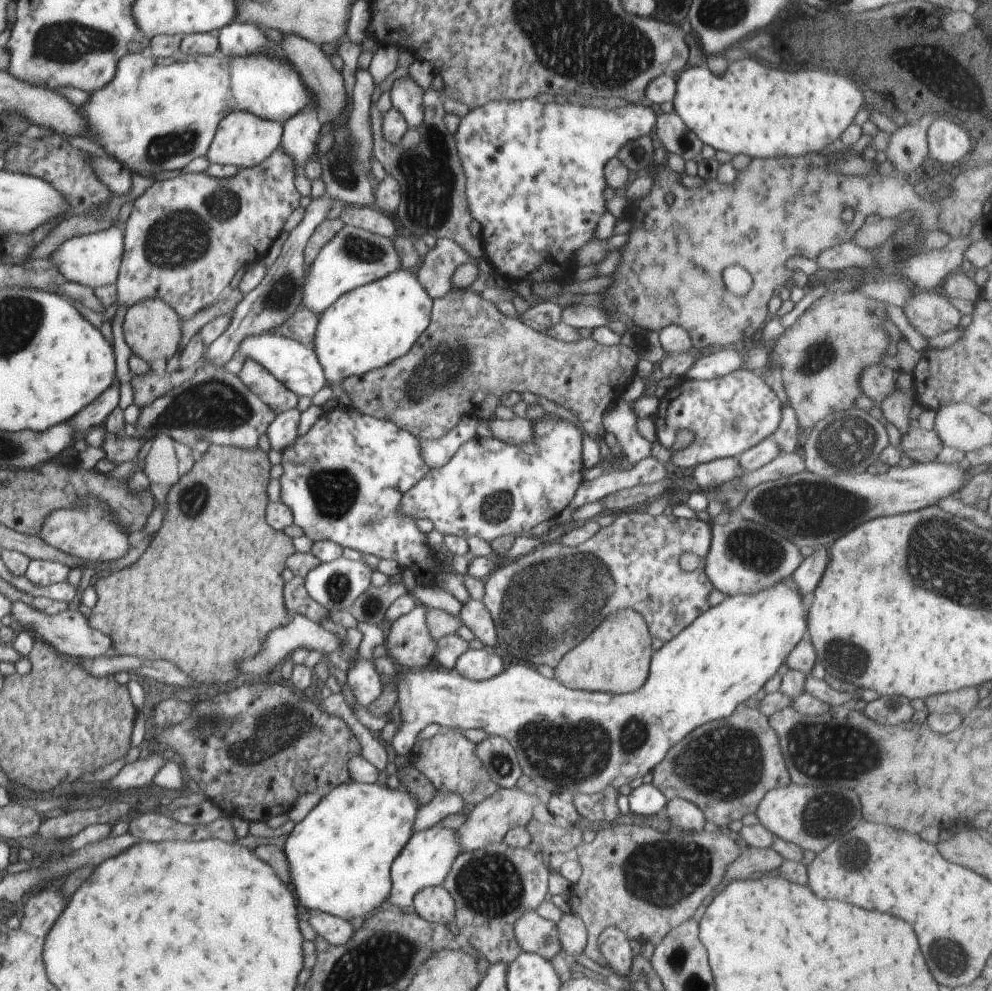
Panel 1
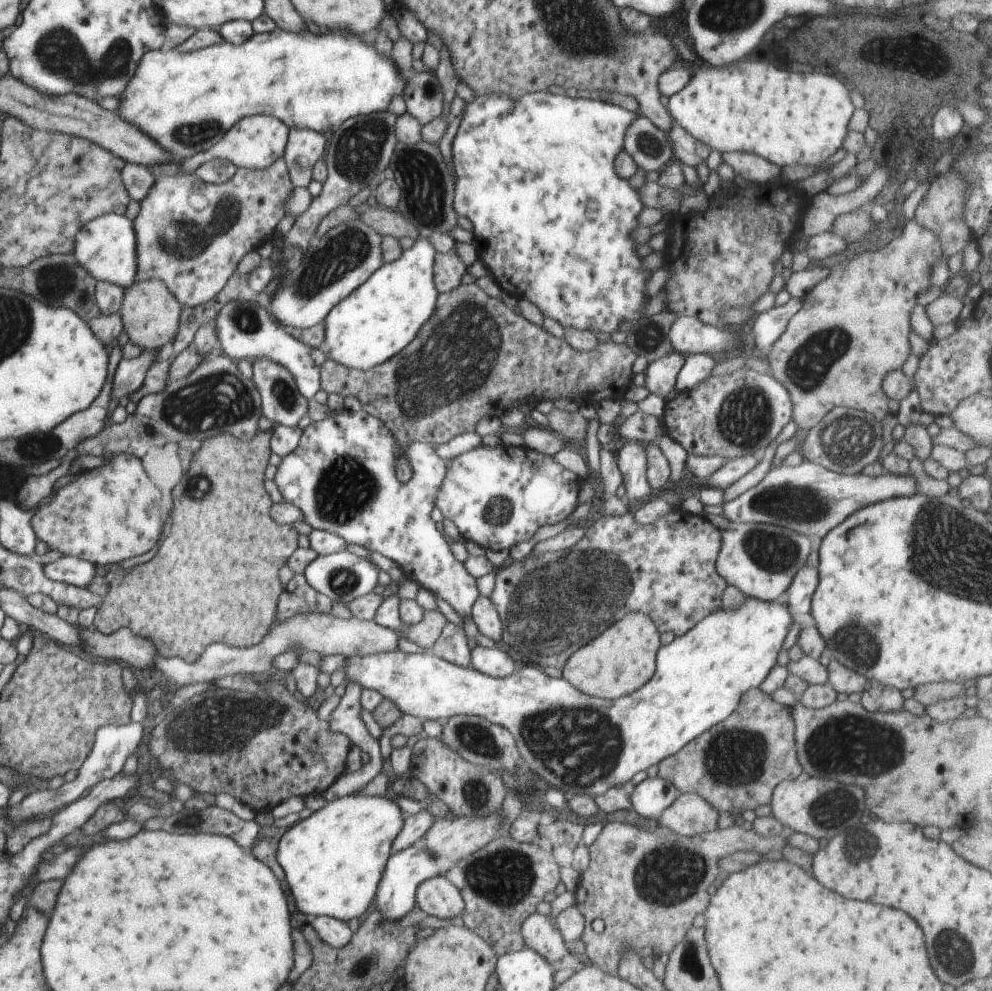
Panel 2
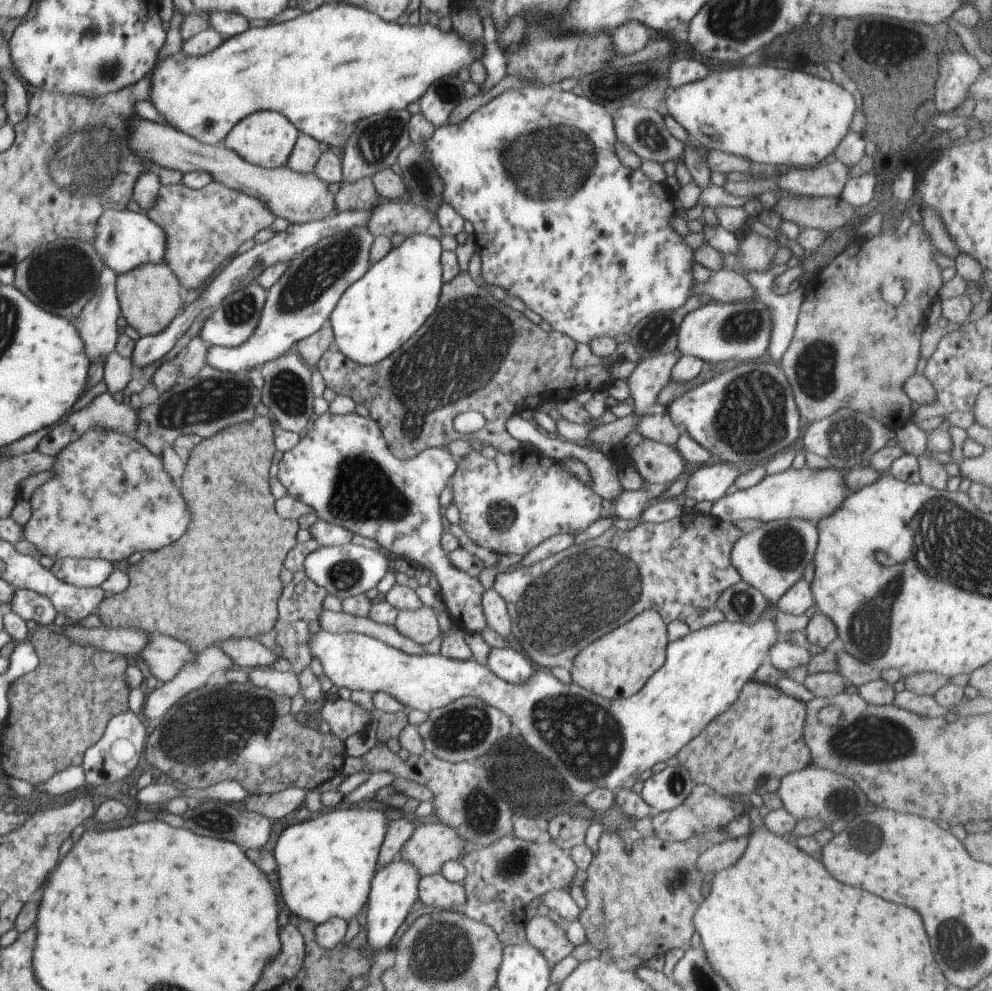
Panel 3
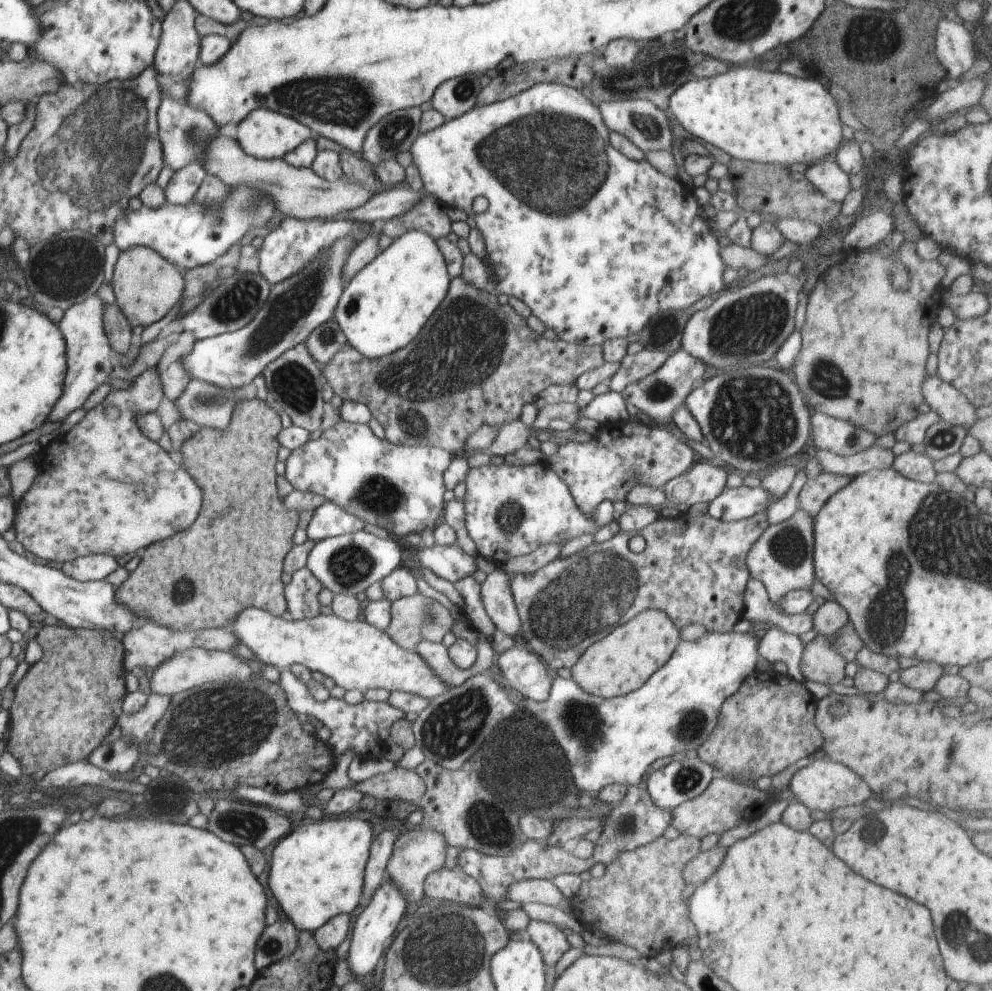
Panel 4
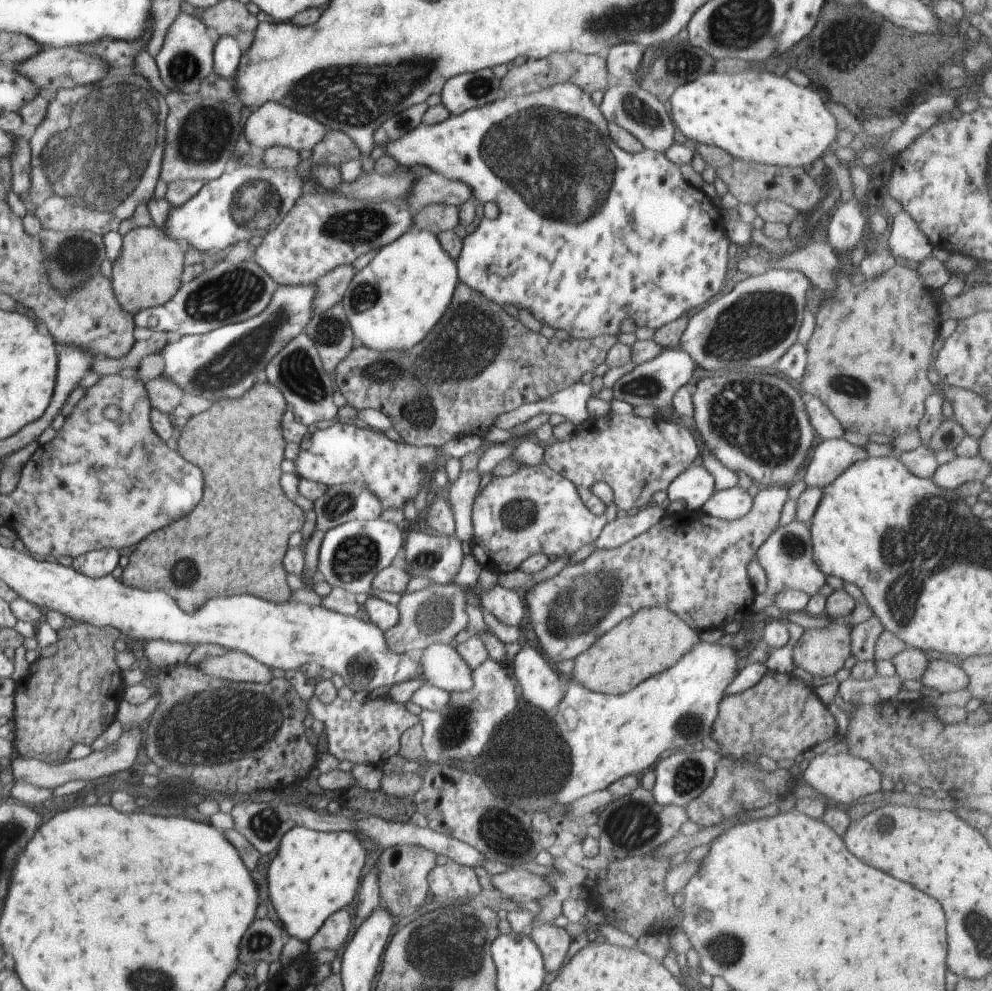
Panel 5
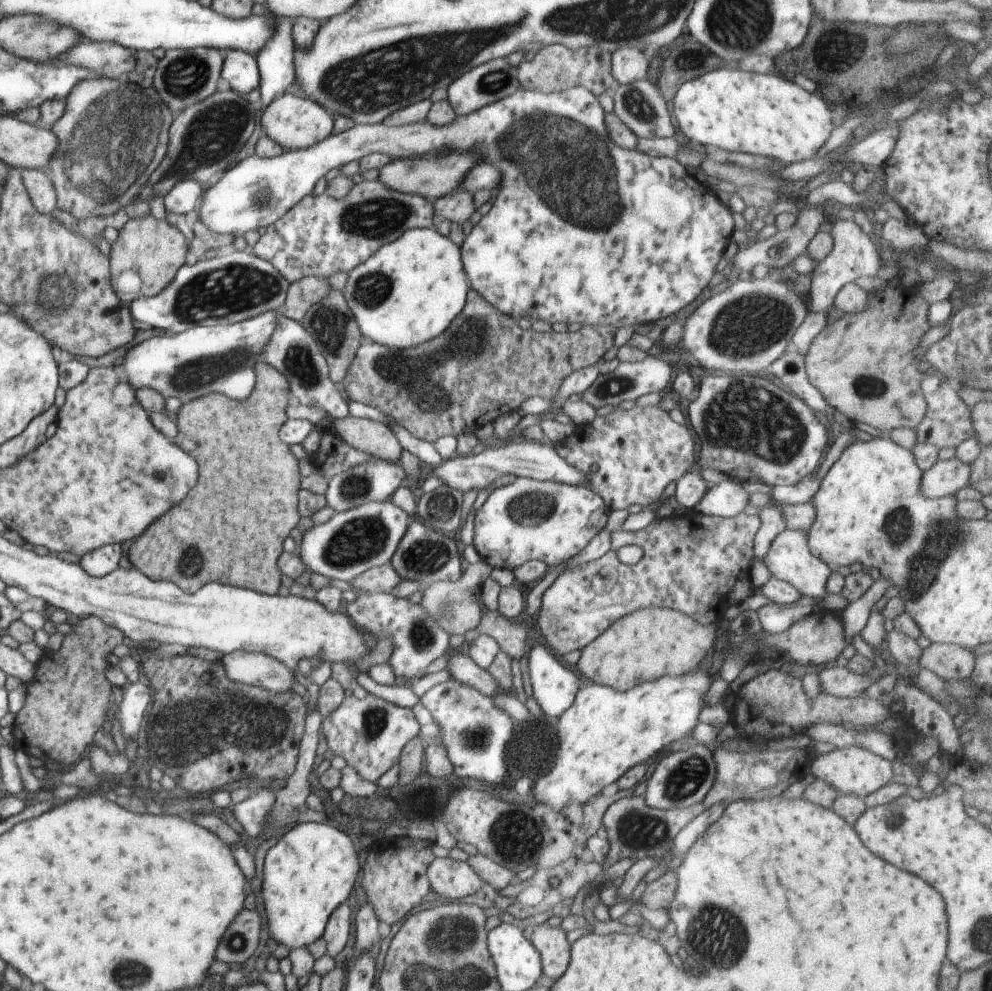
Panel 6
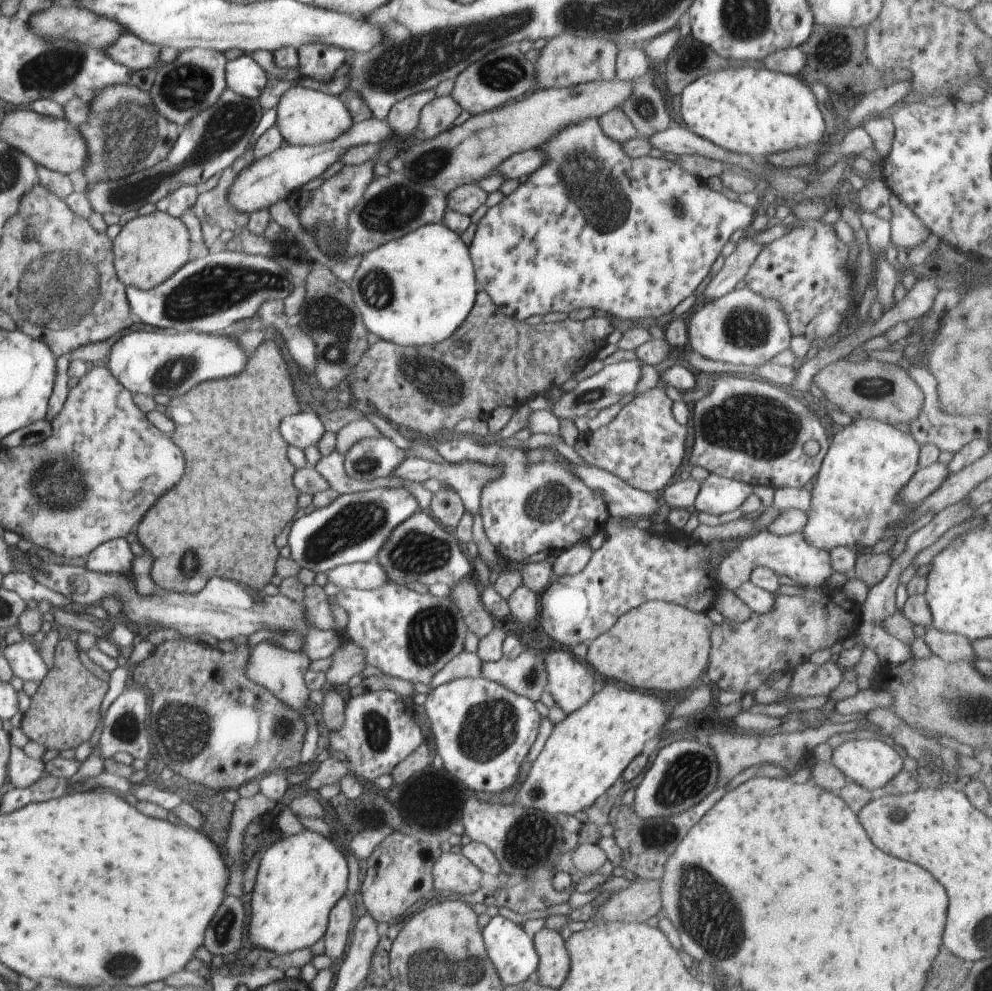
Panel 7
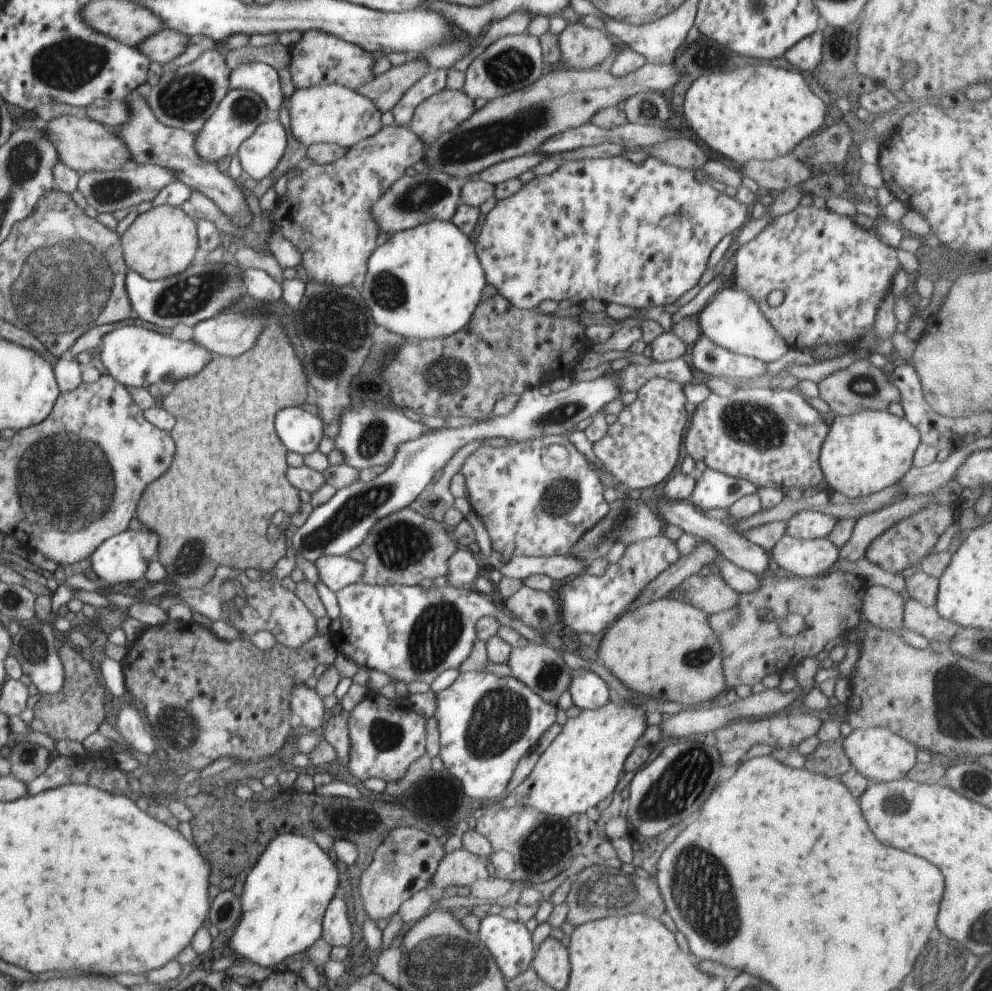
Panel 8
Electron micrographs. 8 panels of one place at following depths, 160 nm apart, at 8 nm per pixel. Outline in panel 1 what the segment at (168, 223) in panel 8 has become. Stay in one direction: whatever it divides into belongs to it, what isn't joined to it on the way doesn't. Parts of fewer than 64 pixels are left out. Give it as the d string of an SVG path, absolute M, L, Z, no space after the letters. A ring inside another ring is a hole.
M144 298L128 308L124 317L124 338L132 353L142 360L150 364L155 360L168 360L178 350L182 337L181 324L180 316L166 302L160 298Z

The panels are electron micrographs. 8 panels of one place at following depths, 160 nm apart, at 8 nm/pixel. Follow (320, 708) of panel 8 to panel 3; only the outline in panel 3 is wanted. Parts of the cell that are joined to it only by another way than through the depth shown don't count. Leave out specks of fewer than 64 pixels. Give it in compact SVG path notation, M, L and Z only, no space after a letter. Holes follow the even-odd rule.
M147 633L147 639L149 645L140 651L138 658L142 658L159 684L171 681L182 665L195 659L188 646L168 635Z

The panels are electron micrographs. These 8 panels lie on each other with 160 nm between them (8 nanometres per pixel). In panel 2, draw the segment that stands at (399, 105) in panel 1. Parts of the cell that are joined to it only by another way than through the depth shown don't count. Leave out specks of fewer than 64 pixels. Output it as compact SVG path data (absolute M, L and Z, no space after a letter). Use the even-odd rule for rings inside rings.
M412 71L407 78L403 98L406 113L411 114L421 126L441 116L443 90L438 77L430 71Z

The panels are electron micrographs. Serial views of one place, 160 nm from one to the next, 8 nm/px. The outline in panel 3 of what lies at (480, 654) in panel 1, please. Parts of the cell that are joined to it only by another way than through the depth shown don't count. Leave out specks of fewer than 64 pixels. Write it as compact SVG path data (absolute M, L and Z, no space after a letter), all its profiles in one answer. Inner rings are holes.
M506 646L504 648L492 647L487 656L487 667L498 678L512 684L526 682L534 673L533 664L516 650Z

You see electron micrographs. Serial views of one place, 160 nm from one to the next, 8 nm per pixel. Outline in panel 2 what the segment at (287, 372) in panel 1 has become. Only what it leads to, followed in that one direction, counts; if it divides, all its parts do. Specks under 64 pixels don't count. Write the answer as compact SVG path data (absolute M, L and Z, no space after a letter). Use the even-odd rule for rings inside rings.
M258 301L230 302L221 308L215 319L220 346L232 360L270 359L288 369L297 382L298 392L306 400L321 388L321 366L327 361L324 348L314 348L300 342L284 326L276 324L269 310Z

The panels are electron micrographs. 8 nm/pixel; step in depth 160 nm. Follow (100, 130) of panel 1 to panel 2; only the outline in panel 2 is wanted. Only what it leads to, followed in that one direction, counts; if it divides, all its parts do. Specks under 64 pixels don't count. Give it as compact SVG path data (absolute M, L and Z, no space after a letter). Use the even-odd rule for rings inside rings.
M275 28L269 33L254 33L244 44L233 45L222 41L220 44L209 46L202 50L195 50L189 53L180 52L178 49L171 50L151 50L140 57L133 77L130 78L124 92L119 98L119 105L116 114L126 122L133 124L138 130L156 141L165 151L175 155L177 161L189 159L195 154L207 151L211 146L220 142L222 135L232 128L239 120L252 115L268 115L280 119L288 128L312 129L324 134L334 132L338 127L349 118L358 115L367 115L373 112L386 111L390 99L394 96L402 95L406 89L407 79L400 79L394 69L391 57L380 56L374 49L374 45L366 45L362 42L359 35L352 34L351 31L322 31L322 36L314 36L308 30L300 33L288 33Z

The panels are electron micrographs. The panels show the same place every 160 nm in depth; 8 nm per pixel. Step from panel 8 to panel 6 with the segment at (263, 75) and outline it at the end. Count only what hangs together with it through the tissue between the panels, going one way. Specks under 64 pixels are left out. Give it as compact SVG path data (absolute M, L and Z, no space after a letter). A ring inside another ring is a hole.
M230 50L227 54L221 77L230 84L232 90L245 96L259 88L261 79L255 58L242 50Z

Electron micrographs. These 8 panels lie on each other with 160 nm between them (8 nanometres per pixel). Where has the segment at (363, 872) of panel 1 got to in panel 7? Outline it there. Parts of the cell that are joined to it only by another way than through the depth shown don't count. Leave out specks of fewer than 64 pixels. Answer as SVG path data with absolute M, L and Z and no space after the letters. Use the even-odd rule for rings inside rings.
M307 830L295 836L283 836L262 854L260 870L250 900L252 912L248 937L252 946L273 952L276 957L304 948L310 949L326 935L330 912L347 892L350 882L348 875L348 862L344 854L322 834Z

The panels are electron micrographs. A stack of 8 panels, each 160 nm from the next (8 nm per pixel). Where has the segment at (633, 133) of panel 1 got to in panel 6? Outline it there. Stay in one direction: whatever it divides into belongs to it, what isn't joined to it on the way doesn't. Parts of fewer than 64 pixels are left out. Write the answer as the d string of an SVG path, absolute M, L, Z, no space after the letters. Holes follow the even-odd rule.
M580 86L560 92L552 92L552 94L520 89L512 96L480 108L480 110L468 114L468 116L457 116L454 122L450 122L450 126L444 126L444 128L432 126L427 120L403 126L386 126L383 123L358 124L345 132L340 132L340 134L332 134L329 138L314 144L311 148L290 150L280 154L280 156L274 156L274 158L250 156L233 165L227 171L222 172L212 182L211 188L204 192L199 214L194 214L194 216L195 219L202 220L202 224L210 232L229 234L236 238L243 236L248 230L268 228L278 218L283 218L288 210L299 204L307 195L310 195L318 180L326 176L330 170L338 169L354 160L360 160L368 154L385 153L391 159L410 159L429 153L450 150L458 150L458 152L476 150L476 152L482 152L480 154L482 160L496 166L502 172L502 182L495 192L496 201L492 204L488 214L482 216L480 222L474 226L472 232L468 234L461 245L462 263L471 289L480 294L480 297L484 298L493 308L508 317L512 317L516 322L526 318L532 322L543 320L544 322L550 322L552 325L555 323L582 324L582 327L611 325L617 329L635 324L656 323L656 320L662 320L662 318L680 312L703 293L704 288L707 288L710 284L710 280L716 272L716 265L723 257L723 253L735 231L734 212L730 210L729 206L722 204L711 188L704 186L694 176L688 174L686 168L679 164L674 157L649 156L638 152L636 149L621 149L620 146L615 145L608 135L605 126L605 112L600 105L599 98Z

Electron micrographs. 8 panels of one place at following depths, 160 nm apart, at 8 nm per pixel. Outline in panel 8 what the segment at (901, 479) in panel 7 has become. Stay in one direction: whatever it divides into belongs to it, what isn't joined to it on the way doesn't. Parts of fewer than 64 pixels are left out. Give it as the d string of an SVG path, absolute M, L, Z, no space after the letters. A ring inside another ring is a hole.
M861 410L851 415L837 415L819 454L824 486L855 499L878 493L900 482L913 467L913 456L920 443L917 428L889 412ZM802 511L787 522L787 532L790 536L799 539L828 538L832 529L839 520L832 515L816 511Z

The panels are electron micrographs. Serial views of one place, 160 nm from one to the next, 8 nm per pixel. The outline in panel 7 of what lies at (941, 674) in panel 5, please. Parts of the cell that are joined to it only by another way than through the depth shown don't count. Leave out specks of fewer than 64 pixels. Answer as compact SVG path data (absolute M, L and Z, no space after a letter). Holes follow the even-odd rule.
M930 624L930 626L926 626L924 636L930 651L933 654L940 655L946 662L975 659L971 642L963 635L941 632Z

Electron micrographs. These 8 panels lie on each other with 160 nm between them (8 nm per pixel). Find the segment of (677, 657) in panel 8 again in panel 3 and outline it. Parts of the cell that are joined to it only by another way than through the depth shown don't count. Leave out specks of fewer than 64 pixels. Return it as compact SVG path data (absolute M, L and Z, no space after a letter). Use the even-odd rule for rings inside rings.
M645 610L632 620L614 627L574 657L570 670L572 682L608 700L628 698L640 692L652 674L664 664L669 643L666 626L658 612Z

